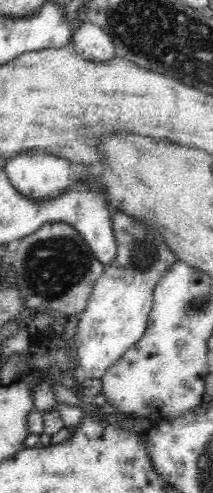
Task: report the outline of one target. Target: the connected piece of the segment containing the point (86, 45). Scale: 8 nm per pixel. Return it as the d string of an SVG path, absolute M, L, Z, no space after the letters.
M90 21L82 22L72 33L70 44L86 62L106 62L116 57L114 43L109 34Z

